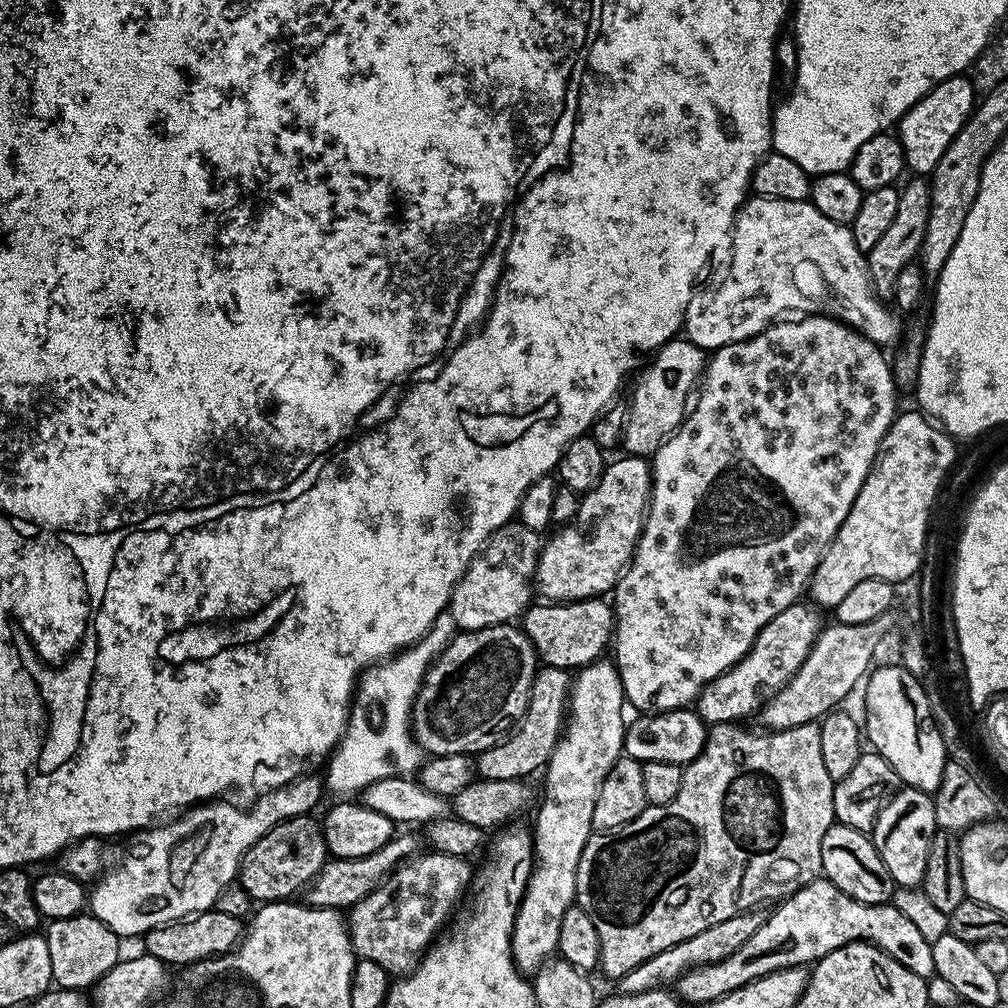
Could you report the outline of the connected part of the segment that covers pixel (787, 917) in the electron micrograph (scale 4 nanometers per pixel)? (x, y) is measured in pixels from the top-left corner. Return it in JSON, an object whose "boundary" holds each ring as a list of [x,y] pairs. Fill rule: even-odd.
{"boundary":[[[817,878],[800,885],[797,892],[785,896],[775,905],[758,930],[754,930],[746,943],[734,950],[730,958],[713,964],[698,964],[688,969],[674,982],[674,992],[681,1001],[692,1006],[710,1002],[738,990],[752,980],[762,978],[783,968],[799,968],[821,960],[826,954],[847,944],[867,942],[881,948],[890,958],[902,962],[906,970],[922,977],[929,977],[936,971],[932,941],[922,938],[914,922],[902,914],[895,904],[863,904],[850,894],[838,890],[826,878]]]}

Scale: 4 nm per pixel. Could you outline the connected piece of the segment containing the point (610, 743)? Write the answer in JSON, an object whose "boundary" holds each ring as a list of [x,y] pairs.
{"boundary":[[[601,658],[593,664],[575,673],[572,691],[568,694],[568,710],[566,723],[558,742],[554,746],[554,754],[550,754],[548,763],[543,769],[544,801],[536,812],[536,832],[534,831],[534,867],[532,876],[524,896],[520,899],[520,909],[516,912],[516,924],[512,927],[512,961],[522,974],[535,974],[557,951],[559,946],[559,927],[562,926],[563,915],[571,908],[576,899],[576,871],[578,858],[586,846],[588,837],[594,829],[594,802],[598,802],[598,790],[610,774],[610,766],[624,752],[624,687],[620,670],[611,659]]]}

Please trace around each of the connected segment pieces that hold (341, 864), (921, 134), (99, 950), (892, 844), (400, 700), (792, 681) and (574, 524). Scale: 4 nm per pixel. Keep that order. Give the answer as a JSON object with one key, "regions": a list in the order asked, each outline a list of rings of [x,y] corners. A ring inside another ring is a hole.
{"regions":[[[[396,834],[393,835],[389,844],[382,846],[382,850],[374,850],[374,854],[370,854],[366,858],[342,858],[341,860],[329,858],[322,866],[322,870],[313,875],[312,883],[306,889],[307,903],[314,908],[337,910],[352,908],[358,902],[362,902],[362,898],[366,898],[366,894],[374,891],[389,872],[396,871],[401,864],[411,860],[420,851],[418,837]]],[[[967,75],[951,76],[941,84],[935,84],[926,95],[920,99],[901,118],[898,125],[900,145],[904,151],[904,162],[909,173],[917,177],[927,177],[938,166],[938,158],[946,154],[946,146],[954,142],[954,134],[962,130],[962,126],[972,115],[973,108],[978,103],[978,92],[972,89]]],[[[81,914],[53,920],[47,925],[46,939],[50,946],[50,970],[56,988],[78,988],[88,990],[102,979],[122,958],[121,937],[110,930],[96,916]]],[[[904,786],[881,806],[870,839],[882,862],[886,862],[893,885],[902,888],[920,888],[923,885],[926,858],[930,858],[930,842],[937,831],[934,799],[927,792]]],[[[446,610],[438,614],[438,618],[428,627],[428,633],[412,647],[383,662],[373,664],[371,668],[364,669],[350,705],[344,737],[327,761],[327,787],[329,784],[336,792],[359,793],[369,784],[382,778],[411,777],[419,769],[422,763],[422,749],[413,741],[410,731],[412,700],[424,681],[426,670],[457,631],[451,611]]],[[[891,615],[874,618],[862,626],[846,626],[835,622],[821,627],[820,635],[812,643],[806,662],[786,683],[765,699],[759,713],[765,729],[781,732],[794,726],[802,726],[819,721],[833,711],[869,675],[873,667],[872,655],[880,644],[880,639],[892,628]]],[[[624,454],[621,457],[613,464],[612,461],[605,463],[600,484],[580,496],[576,519],[557,527],[543,541],[534,588],[539,595],[540,592],[544,595],[541,597],[545,601],[603,597],[615,589],[627,568],[644,528],[648,497],[652,494],[652,465],[642,456]]]]}

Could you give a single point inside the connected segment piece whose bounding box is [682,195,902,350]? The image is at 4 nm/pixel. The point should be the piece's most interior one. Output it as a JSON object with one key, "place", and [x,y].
{"place":[786,257]}

